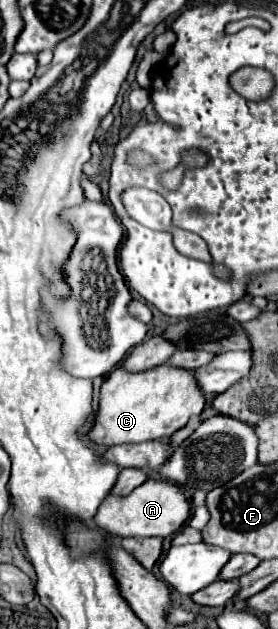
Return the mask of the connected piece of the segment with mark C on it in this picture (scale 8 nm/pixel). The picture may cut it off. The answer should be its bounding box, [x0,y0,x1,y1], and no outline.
[89,363,205,445]

